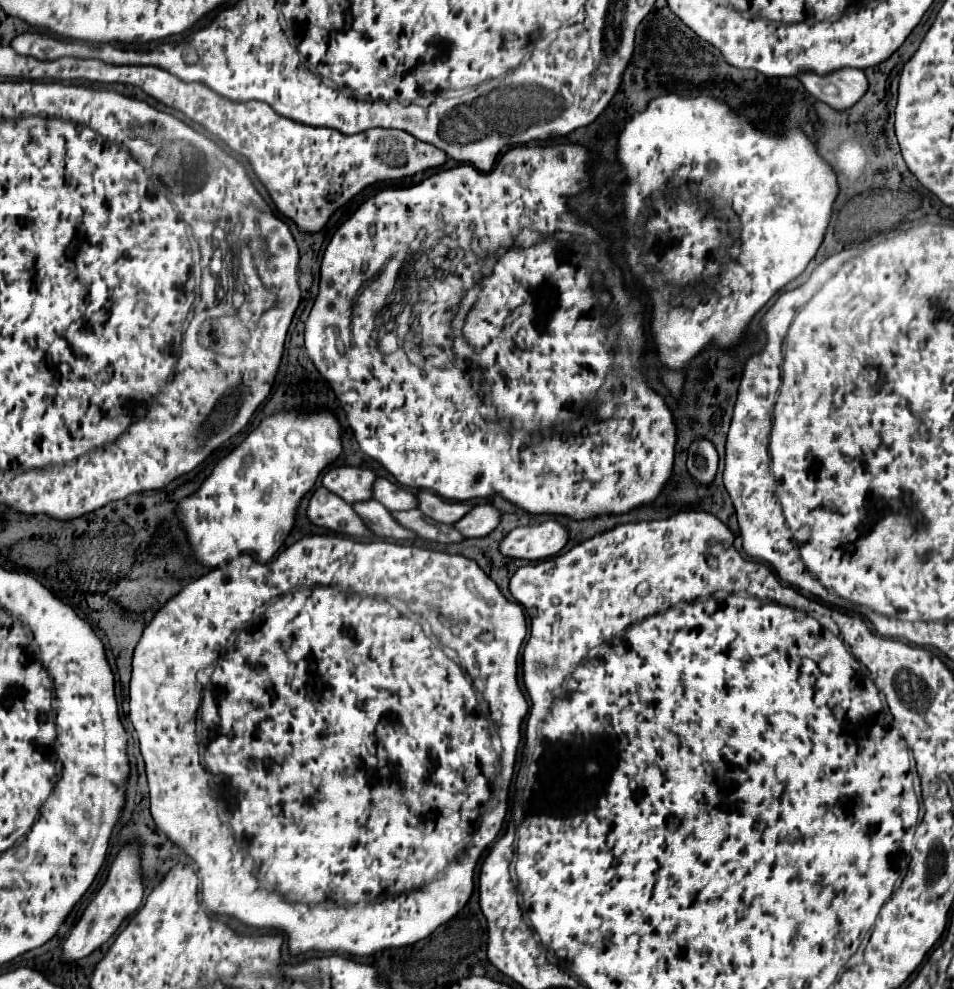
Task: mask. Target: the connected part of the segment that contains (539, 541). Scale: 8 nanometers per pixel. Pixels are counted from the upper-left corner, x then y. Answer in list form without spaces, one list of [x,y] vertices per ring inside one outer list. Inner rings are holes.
[[[547,520],[535,526],[515,528],[501,542],[501,554],[509,558],[541,560],[555,556],[567,544],[569,532],[557,520]]]

